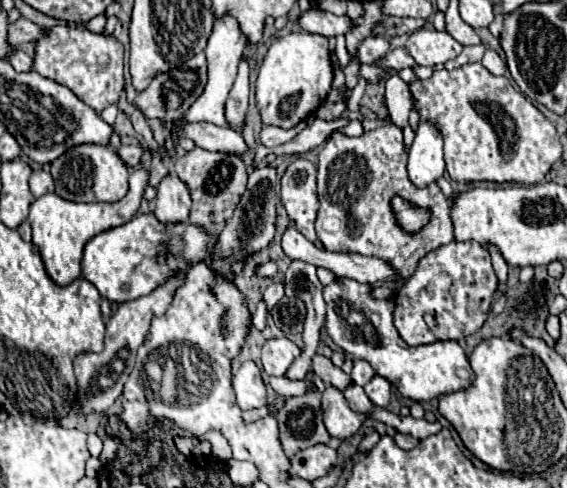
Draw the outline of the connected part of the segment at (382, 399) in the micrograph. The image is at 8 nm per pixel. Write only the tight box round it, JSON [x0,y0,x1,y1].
[364,376,392,406]

